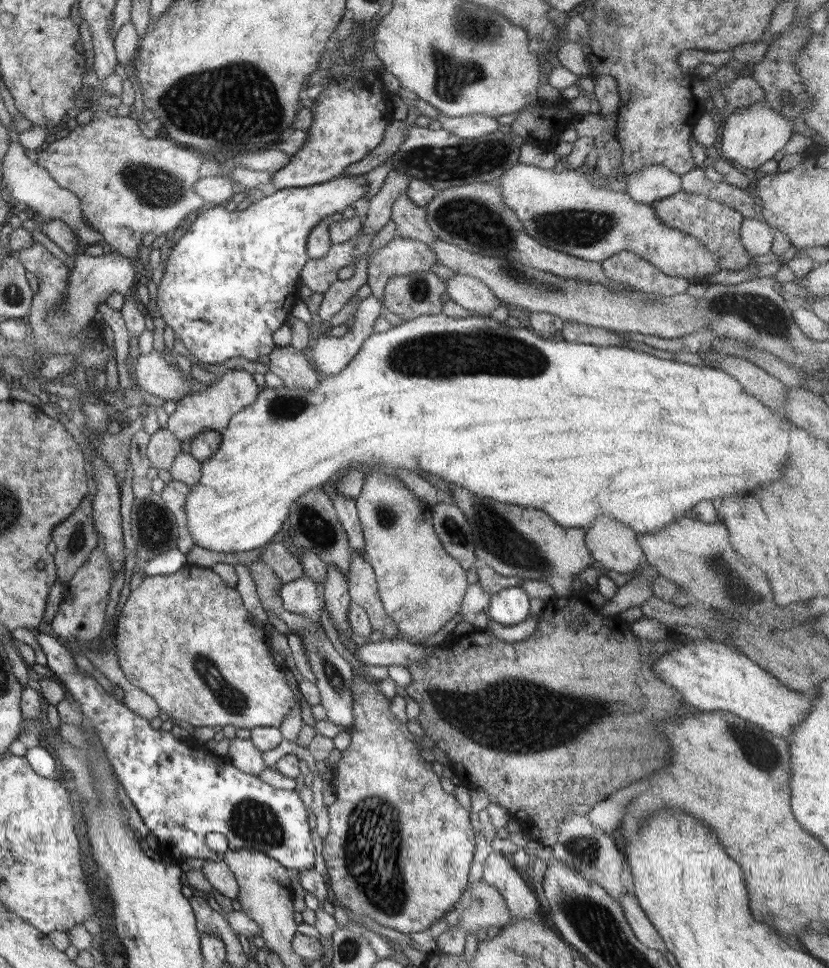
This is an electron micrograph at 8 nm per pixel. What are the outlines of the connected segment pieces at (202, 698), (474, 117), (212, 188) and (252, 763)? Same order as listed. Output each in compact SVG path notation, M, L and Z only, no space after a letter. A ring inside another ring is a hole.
M187 562L187 564L173 574L163 576L146 576L139 586L130 591L123 608L120 610L116 625L117 636L115 651L118 656L118 665L124 677L139 690L153 698L161 712L165 712L170 719L185 725L189 729L196 726L227 726L235 728L273 727L278 728L286 714L295 706L295 696L285 675L279 671L279 666L269 653L270 638L265 635L263 625L254 621L251 614L245 610L241 597L235 588L227 586L220 576L217 576L209 567L200 567Z
M438 114L436 119L441 123L441 129L461 139L481 138L498 130L499 123L493 117L482 114L471 114L453 118Z
M219 175L199 177L192 184L192 189L202 198L206 207L223 204L238 190L231 178Z
M233 738L226 759L235 768L248 775L258 776L266 767L261 760L260 750L257 750L249 739Z

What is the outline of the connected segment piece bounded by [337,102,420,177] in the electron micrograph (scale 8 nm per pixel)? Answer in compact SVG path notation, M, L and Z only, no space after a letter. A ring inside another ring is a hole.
M413 102L407 106L407 116L404 120L392 121L386 124L384 128L383 139L367 156L361 160L351 163L340 176L352 177L365 175L372 168L381 163L385 163L388 158L397 152L401 143L405 141L405 135L409 128L415 125L415 120L419 118L420 112L415 108Z

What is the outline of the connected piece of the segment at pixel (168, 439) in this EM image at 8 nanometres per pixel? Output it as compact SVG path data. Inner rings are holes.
M166 428L154 432L146 444L146 455L150 466L157 470L168 470L175 457L181 452L180 440Z

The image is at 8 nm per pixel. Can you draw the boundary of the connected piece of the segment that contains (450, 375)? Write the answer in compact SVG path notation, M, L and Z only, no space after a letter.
M443 313L421 315L392 326L385 332L372 332L341 372L333 376L321 375L315 388L303 390L264 386L249 406L233 413L225 430L220 432L222 439L218 451L209 460L200 463L201 477L185 498L185 526L193 538L193 544L202 549L224 554L254 552L272 540L287 518L289 506L297 498L311 489L322 487L333 474L359 466L369 472L377 470L378 464L389 464L391 468L403 468L413 475L429 472L442 481L473 492L475 496L537 509L563 528L589 528L593 519L601 514L613 517L637 534L653 534L675 522L675 518L681 518L701 500L715 500L721 494L723 498L737 496L741 492L761 488L763 482L769 484L779 478L779 470L783 470L787 460L787 436L783 428L790 423L779 411L765 407L760 400L747 394L737 380L717 368L659 359L627 347L593 346L543 338L525 323L509 327L504 325L503 320L451 318Z

